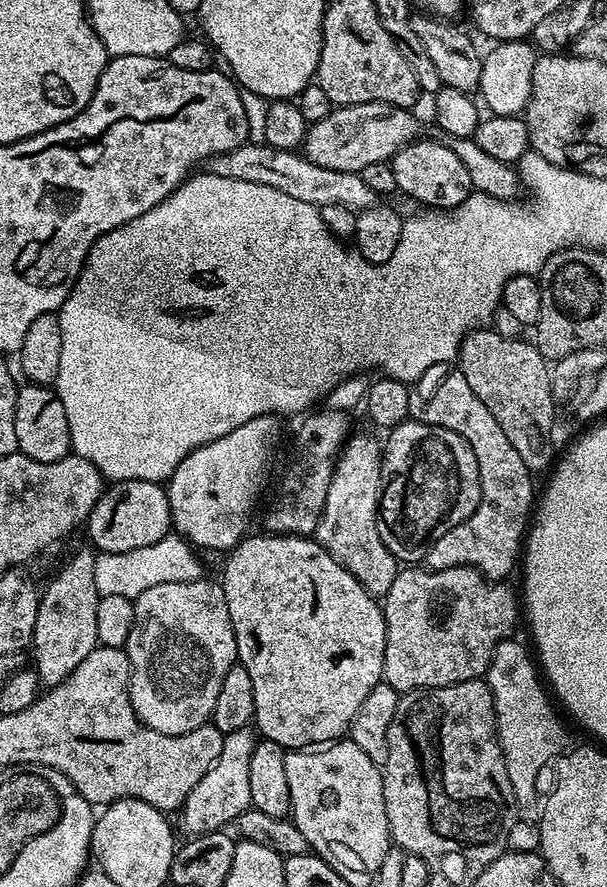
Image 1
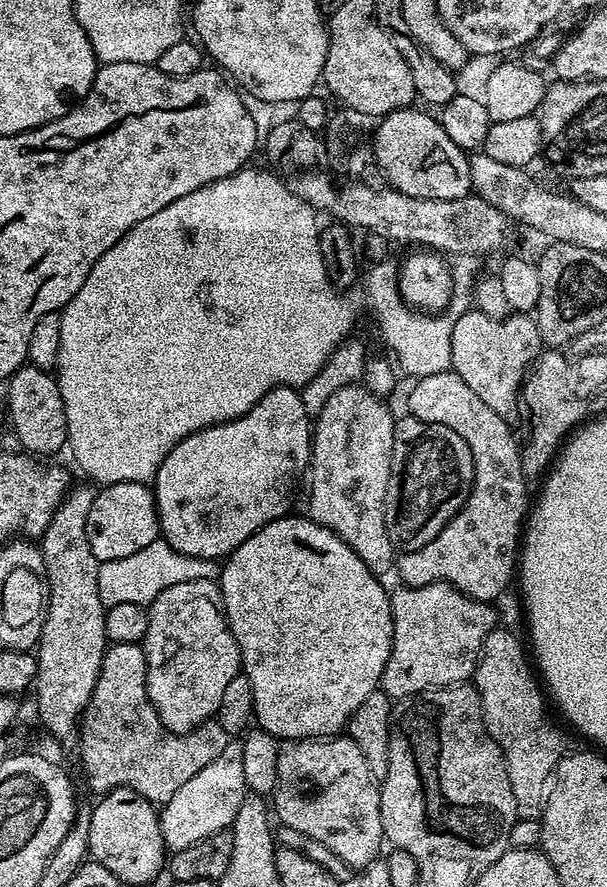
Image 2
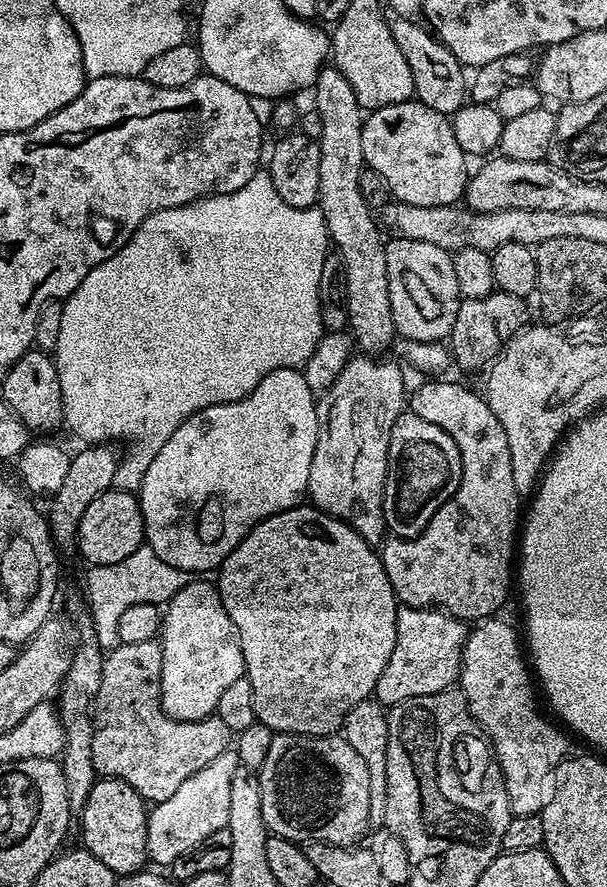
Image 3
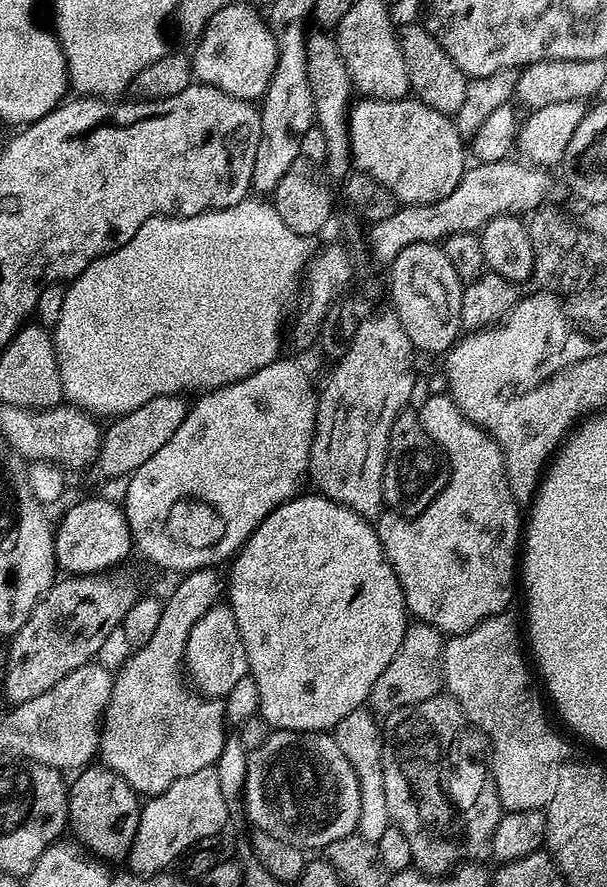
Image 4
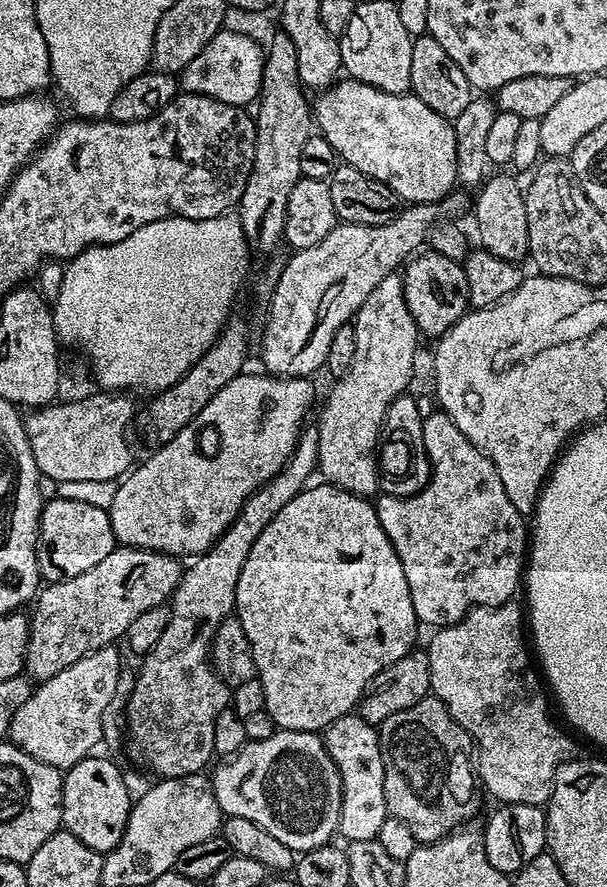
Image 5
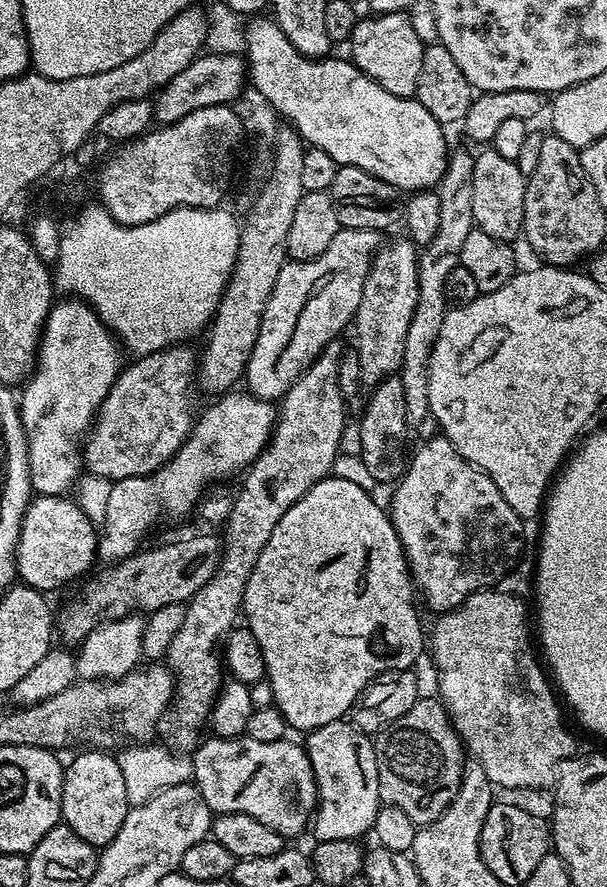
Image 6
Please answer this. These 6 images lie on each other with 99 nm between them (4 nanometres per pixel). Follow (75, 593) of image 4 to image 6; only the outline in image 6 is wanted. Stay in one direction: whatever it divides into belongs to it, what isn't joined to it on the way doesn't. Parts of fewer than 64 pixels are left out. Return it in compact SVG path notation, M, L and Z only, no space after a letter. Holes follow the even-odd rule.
M219 535L188 536L185 540L172 540L169 544L160 544L149 552L137 551L136 555L119 560L116 564L105 567L80 592L77 600L72 600L64 609L58 612L58 636L65 645L79 646L93 630L109 618L123 617L129 614L147 614L158 610L158 606L184 604L192 599L218 570L220 560L224 556L224 546Z

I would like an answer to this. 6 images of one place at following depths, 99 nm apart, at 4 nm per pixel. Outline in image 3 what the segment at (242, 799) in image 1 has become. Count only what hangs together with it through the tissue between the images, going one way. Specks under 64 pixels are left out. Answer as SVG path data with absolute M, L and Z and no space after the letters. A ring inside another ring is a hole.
M229 750L218 754L208 765L202 766L198 774L190 774L170 798L155 805L148 813L148 837L146 850L148 859L153 865L170 866L174 858L186 854L186 850L194 850L202 838L214 834L214 830L222 830L230 824L230 781L234 778L234 770L241 767L238 754Z

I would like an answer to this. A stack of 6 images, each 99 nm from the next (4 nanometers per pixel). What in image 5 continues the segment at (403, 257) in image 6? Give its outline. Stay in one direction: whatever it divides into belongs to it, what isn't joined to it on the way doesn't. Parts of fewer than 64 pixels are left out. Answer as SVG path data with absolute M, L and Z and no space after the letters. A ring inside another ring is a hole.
M393 274L382 278L366 302L357 310L354 317L356 331L356 347L353 362L348 372L337 379L332 385L332 393L320 412L320 425L315 425L318 434L318 462L319 475L335 488L346 490L355 496L372 498L377 495L381 487L380 469L378 467L378 445L382 440L382 429L386 410L396 396L403 396L409 391L408 383L412 380L412 367L416 364L416 338L418 331L414 318L407 309L404 297L404 281L399 275Z

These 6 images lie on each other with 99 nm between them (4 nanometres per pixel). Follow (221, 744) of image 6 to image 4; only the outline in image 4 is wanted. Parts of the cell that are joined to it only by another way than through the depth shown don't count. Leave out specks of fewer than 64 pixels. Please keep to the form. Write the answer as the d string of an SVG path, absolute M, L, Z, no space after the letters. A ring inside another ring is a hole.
M279 730L269 731L266 742L260 745L249 755L248 769L246 770L246 782L244 783L244 794L242 797L242 808L248 811L252 819L252 828L270 834L282 842L290 842L290 846L311 850L311 848L327 849L330 842L338 842L338 838L346 838L353 835L360 826L360 787L358 786L358 774L354 774L354 766L350 766L350 758L342 754L335 735L328 732L281 732Z

